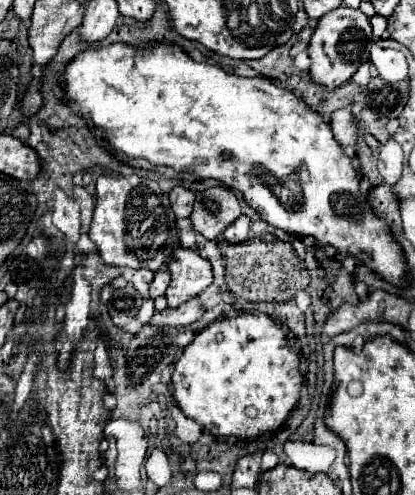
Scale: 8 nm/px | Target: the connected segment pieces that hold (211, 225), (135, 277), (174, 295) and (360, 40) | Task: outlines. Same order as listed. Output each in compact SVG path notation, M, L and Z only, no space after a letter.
M216 186L196 194L190 218L194 230L200 232L206 240L212 240L218 234L222 234L238 216L240 216L240 204L234 192L230 188Z
M134 270L134 274L132 274L132 286L134 286L142 296L146 296L152 278L154 278L154 272L152 272L152 270Z
M176 246L174 254L166 258L164 266L170 274L170 286L166 288L168 306L180 306L204 292L212 284L212 266L208 258L202 258L196 250Z
M340 6L332 10L330 14L322 16L318 26L314 28L314 34L310 38L310 76L314 82L326 86L326 88L336 88L342 86L352 78L352 74L358 70L362 62L370 58L370 42L372 42L372 28L368 16L364 16L360 10L352 10L348 6Z

